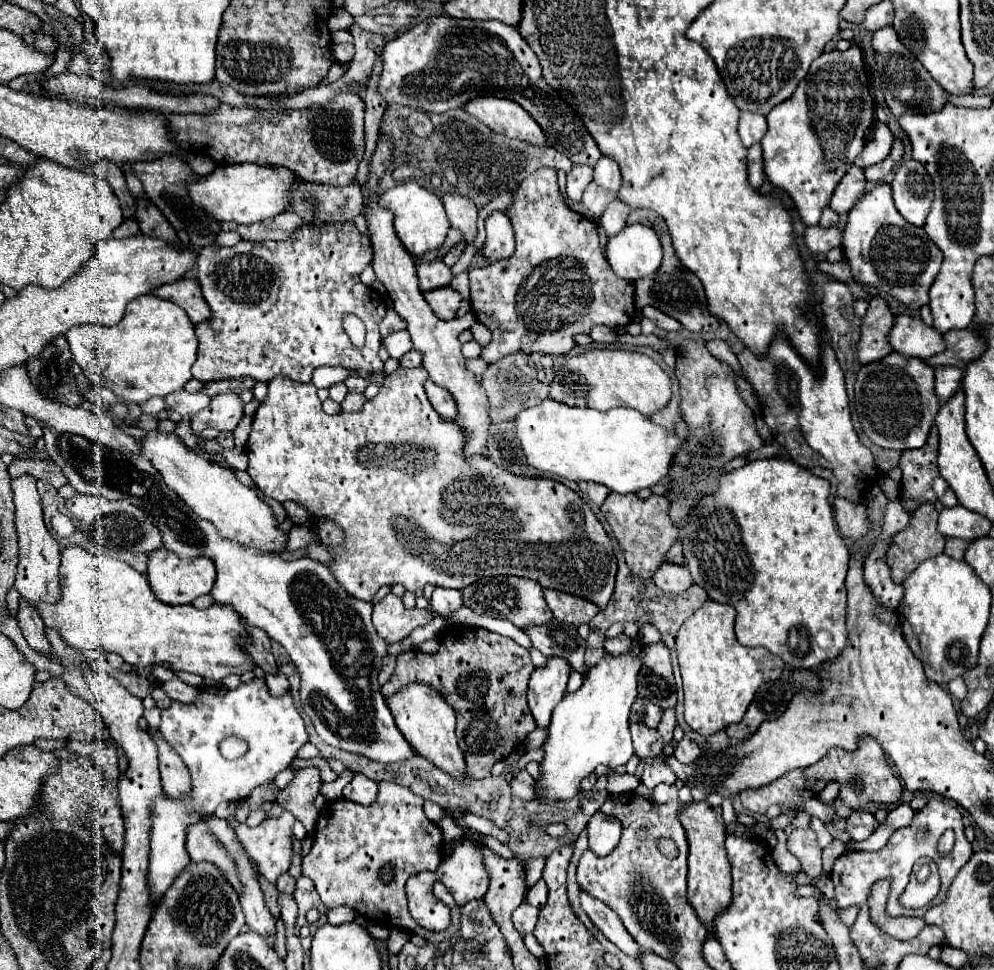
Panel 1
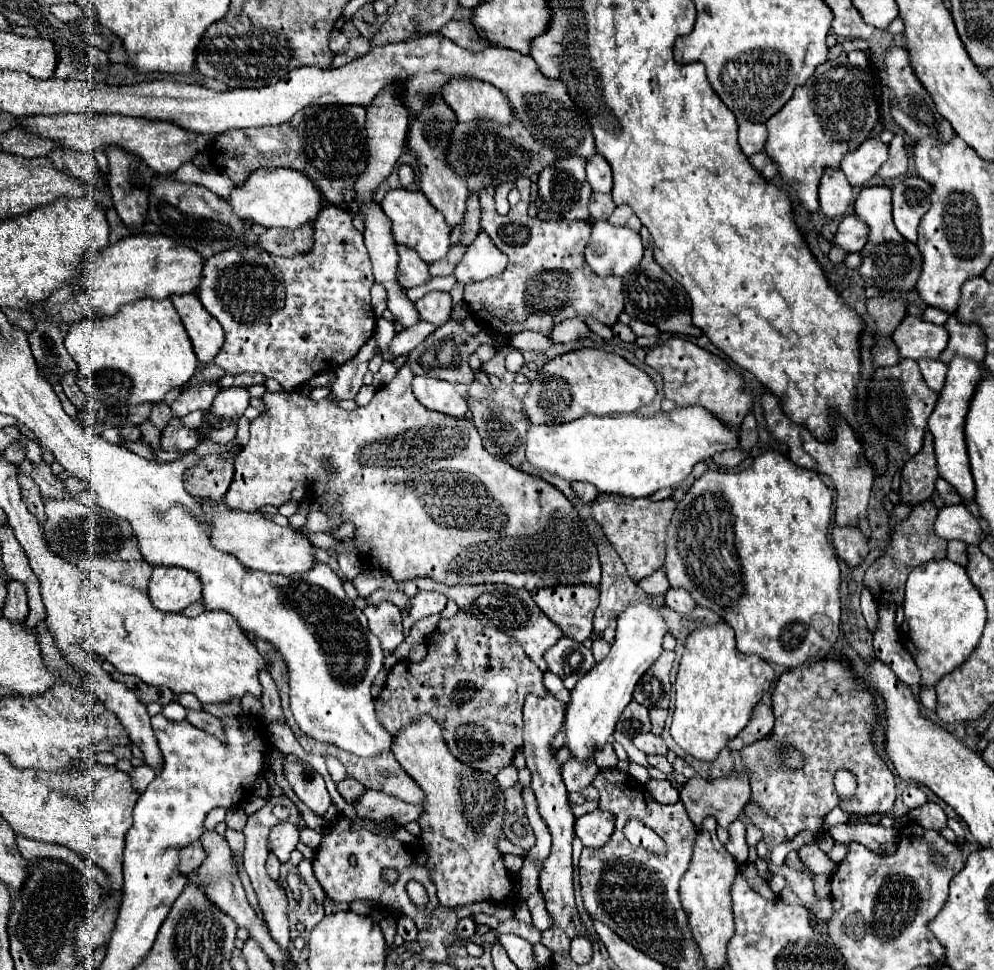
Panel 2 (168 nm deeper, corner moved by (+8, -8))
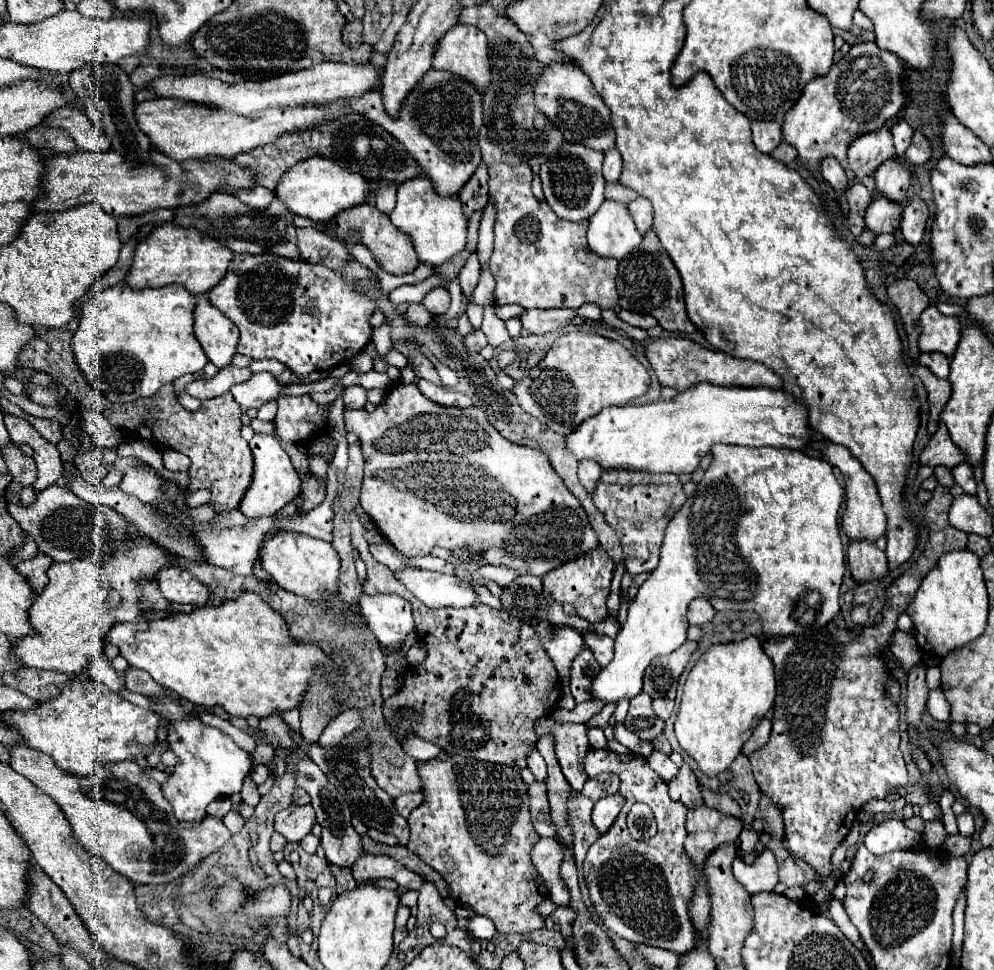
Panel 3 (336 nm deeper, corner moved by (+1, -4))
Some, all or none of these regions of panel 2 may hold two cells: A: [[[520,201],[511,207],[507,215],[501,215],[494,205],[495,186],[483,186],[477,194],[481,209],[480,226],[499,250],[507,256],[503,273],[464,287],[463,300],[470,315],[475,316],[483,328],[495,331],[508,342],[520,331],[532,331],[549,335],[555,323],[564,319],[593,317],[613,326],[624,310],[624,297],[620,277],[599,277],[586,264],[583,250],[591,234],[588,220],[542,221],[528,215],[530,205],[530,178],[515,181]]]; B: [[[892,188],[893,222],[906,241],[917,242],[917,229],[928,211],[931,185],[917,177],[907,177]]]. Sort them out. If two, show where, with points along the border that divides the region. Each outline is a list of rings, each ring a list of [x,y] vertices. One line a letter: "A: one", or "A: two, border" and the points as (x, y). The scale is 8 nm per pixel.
A: one
B: one

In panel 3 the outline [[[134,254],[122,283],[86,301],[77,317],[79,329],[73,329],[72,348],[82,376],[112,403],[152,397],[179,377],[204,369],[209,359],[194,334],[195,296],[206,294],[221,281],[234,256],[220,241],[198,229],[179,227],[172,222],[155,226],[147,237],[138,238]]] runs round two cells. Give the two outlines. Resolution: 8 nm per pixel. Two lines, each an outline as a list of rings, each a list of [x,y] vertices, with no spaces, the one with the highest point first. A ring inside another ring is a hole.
[[[169,222],[159,226],[147,235],[138,238],[135,256],[122,283],[132,291],[143,288],[165,287],[179,284],[193,296],[206,294],[221,281],[233,259],[233,251],[226,249],[220,241],[200,233],[198,229],[184,228]]]
[[[119,283],[86,301],[72,338],[82,376],[112,403],[125,403],[152,397],[179,377],[202,371],[209,359],[194,334],[195,300],[179,284],[132,291]]]

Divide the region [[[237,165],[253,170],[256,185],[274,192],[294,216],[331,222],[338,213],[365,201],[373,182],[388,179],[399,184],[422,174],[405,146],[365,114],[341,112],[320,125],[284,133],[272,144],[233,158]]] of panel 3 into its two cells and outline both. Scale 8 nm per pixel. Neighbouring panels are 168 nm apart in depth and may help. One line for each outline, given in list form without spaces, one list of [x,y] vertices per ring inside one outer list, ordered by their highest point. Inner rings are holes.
[[[354,111],[341,112],[332,120],[323,121],[320,125],[284,133],[272,144],[264,145],[249,152],[238,153],[233,158],[237,165],[253,170],[256,185],[263,186],[272,192],[290,167],[311,157],[324,157],[345,166],[368,182],[388,179],[399,184],[422,174],[417,162],[407,153],[405,146],[397,141],[385,129],[374,123],[365,114]]]
[[[316,156],[290,167],[281,177],[274,195],[294,216],[329,223],[338,213],[363,203],[372,188],[373,183],[365,181],[359,173],[336,165],[330,159]]]

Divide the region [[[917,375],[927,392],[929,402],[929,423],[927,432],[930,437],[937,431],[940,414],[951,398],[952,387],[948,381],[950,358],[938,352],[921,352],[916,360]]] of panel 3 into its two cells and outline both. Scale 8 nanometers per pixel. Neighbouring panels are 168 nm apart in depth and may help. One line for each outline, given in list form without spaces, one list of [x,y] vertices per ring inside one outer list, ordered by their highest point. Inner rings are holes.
[[[921,352],[916,362],[928,368],[939,379],[948,379],[950,375],[950,358],[938,352]]]
[[[917,363],[917,375],[927,392],[929,402],[929,423],[927,432],[930,437],[937,431],[940,423],[940,414],[951,398],[952,387],[948,379],[939,379],[932,371]]]

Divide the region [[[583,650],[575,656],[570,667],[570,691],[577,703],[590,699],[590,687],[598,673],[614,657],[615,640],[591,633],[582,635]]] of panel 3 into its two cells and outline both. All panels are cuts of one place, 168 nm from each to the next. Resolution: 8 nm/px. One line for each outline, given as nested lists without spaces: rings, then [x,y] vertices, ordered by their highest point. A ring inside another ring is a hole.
[[[586,633],[582,635],[582,637],[584,639],[584,644],[587,644],[591,652],[593,652],[597,664],[602,668],[609,665],[614,657],[615,640],[611,639],[611,637],[591,633]]]
[[[584,644],[583,650],[575,656],[570,667],[570,691],[577,703],[589,701],[592,681],[601,669],[589,646]]]

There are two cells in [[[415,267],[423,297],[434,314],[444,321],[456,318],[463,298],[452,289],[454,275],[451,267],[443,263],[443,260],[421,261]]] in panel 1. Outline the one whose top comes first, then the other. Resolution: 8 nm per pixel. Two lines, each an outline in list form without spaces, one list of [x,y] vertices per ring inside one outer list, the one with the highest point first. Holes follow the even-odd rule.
[[[443,260],[421,261],[415,264],[421,291],[451,286],[454,279],[451,267]]]
[[[452,286],[424,291],[423,297],[425,297],[434,314],[444,321],[456,318],[456,313],[463,299],[458,291],[452,289]]]

